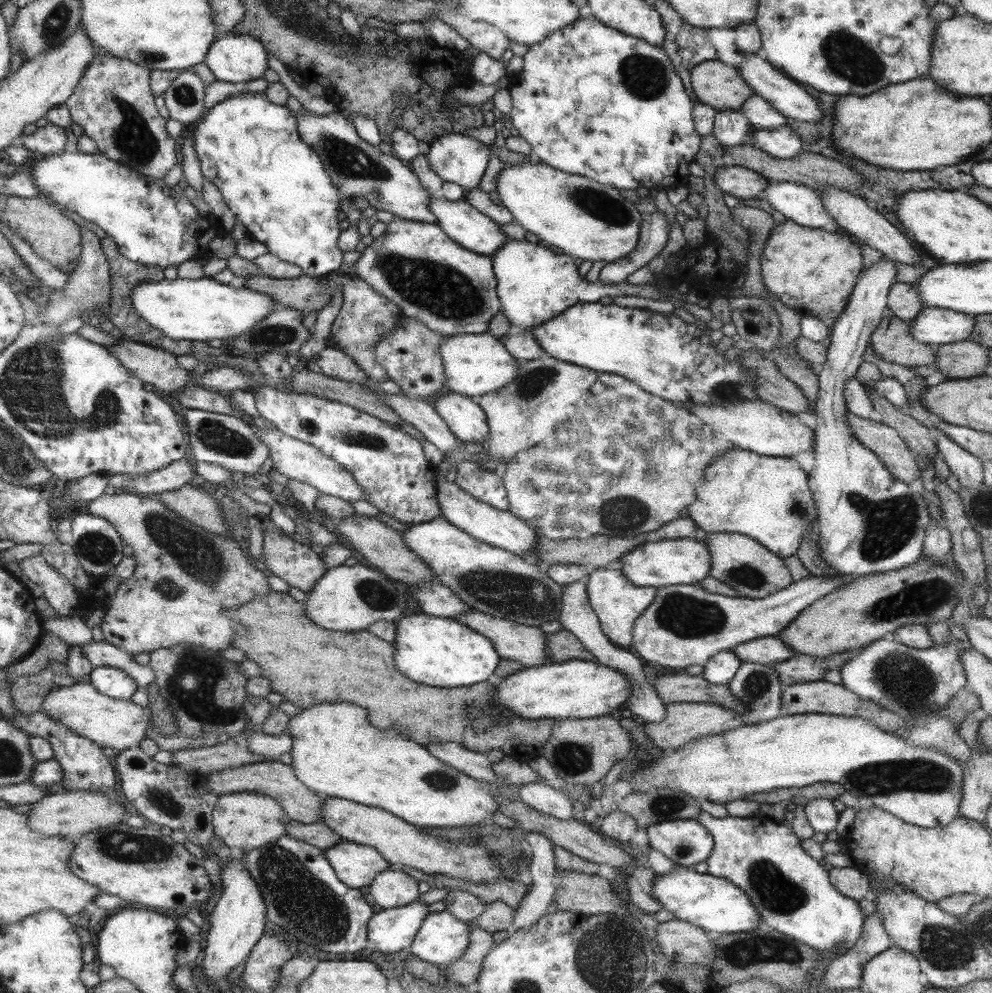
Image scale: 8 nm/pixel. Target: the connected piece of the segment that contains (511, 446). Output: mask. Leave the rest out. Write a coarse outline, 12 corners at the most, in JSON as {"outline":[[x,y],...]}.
{"outline":[[543,350],[479,398],[506,465],[539,444],[596,371]]}

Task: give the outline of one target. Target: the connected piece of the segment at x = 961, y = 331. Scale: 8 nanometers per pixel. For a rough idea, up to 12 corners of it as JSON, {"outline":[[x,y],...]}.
{"outline":[[924,307],[909,321],[917,342],[937,346],[965,340],[975,317]]}

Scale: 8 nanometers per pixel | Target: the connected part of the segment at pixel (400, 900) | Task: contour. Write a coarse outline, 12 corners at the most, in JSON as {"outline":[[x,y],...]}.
{"outline":[[383,870],[369,885],[381,909],[409,905],[419,896],[417,880]]}

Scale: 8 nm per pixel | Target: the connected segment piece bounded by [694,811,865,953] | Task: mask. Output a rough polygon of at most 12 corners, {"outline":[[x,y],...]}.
{"outline":[[704,811],[706,874],[822,953],[865,922],[787,824]]}

